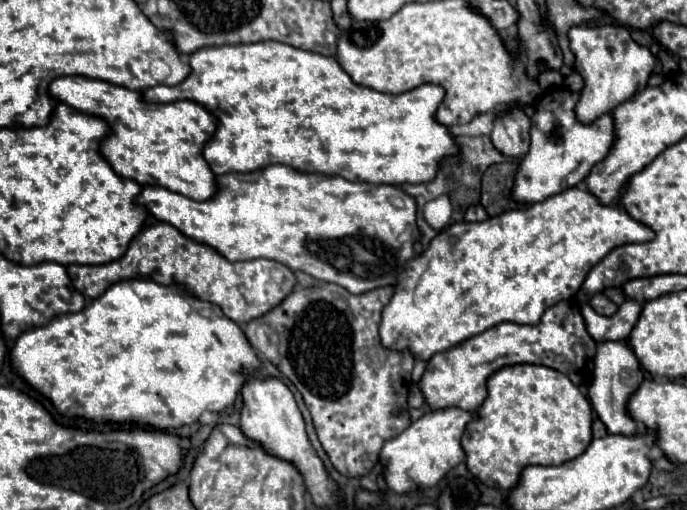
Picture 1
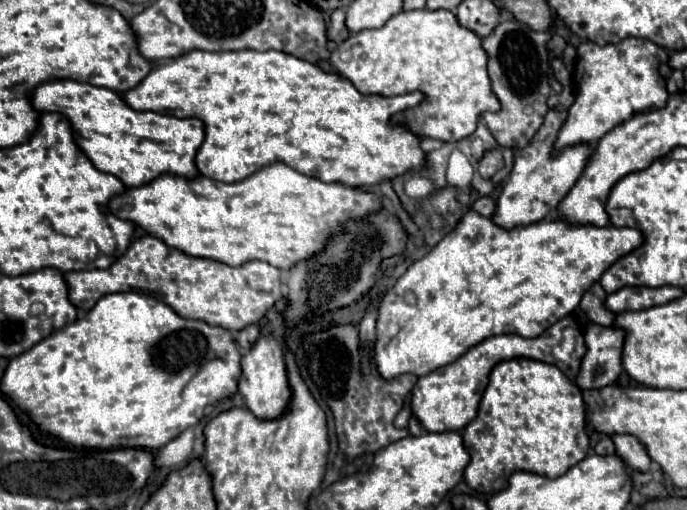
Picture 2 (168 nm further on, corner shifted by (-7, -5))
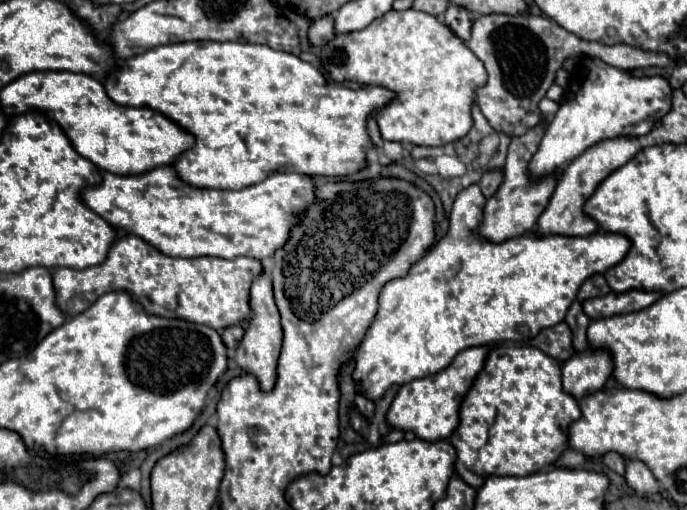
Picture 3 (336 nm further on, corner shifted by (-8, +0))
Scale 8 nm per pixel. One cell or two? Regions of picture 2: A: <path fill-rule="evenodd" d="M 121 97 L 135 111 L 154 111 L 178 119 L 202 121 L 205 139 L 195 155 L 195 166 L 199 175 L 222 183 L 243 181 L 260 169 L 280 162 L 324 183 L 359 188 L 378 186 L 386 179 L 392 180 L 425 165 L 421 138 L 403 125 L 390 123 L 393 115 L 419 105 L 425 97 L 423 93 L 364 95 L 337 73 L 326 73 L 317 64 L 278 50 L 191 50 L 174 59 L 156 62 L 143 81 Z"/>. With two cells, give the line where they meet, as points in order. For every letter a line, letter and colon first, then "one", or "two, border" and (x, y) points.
A: one

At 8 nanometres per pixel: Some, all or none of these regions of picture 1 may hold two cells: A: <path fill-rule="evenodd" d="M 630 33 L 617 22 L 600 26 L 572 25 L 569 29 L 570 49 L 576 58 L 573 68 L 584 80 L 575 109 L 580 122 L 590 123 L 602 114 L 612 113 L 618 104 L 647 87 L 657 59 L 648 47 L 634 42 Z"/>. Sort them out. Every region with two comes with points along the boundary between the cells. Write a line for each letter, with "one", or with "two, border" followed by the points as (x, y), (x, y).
A: one

